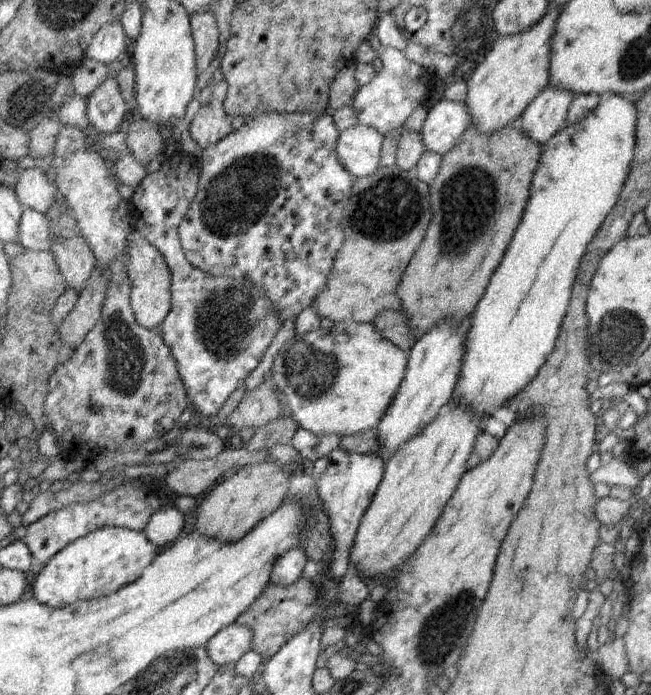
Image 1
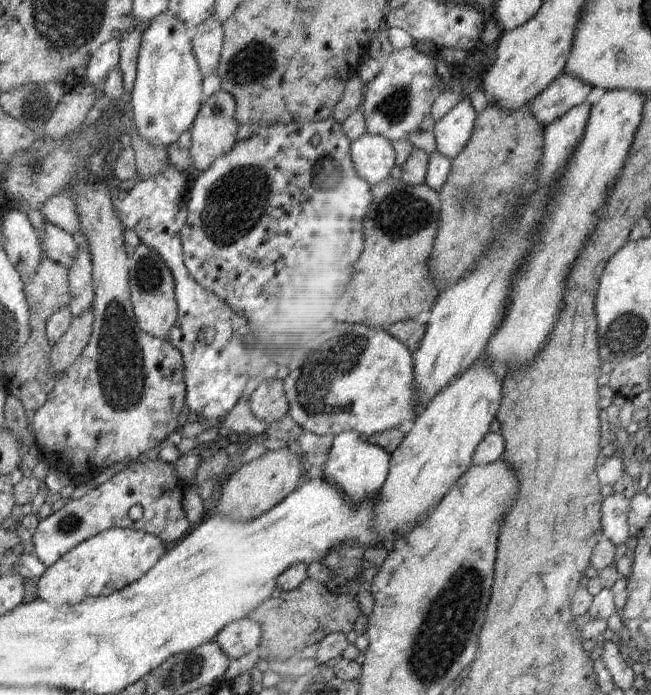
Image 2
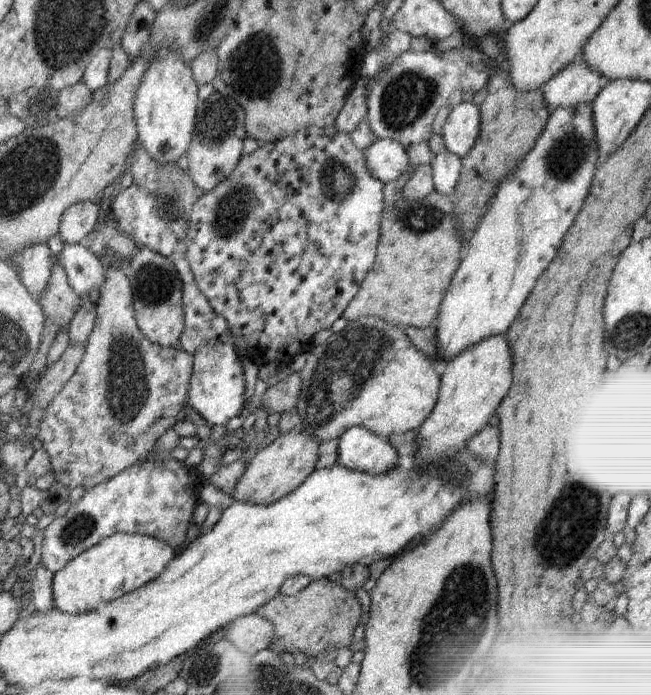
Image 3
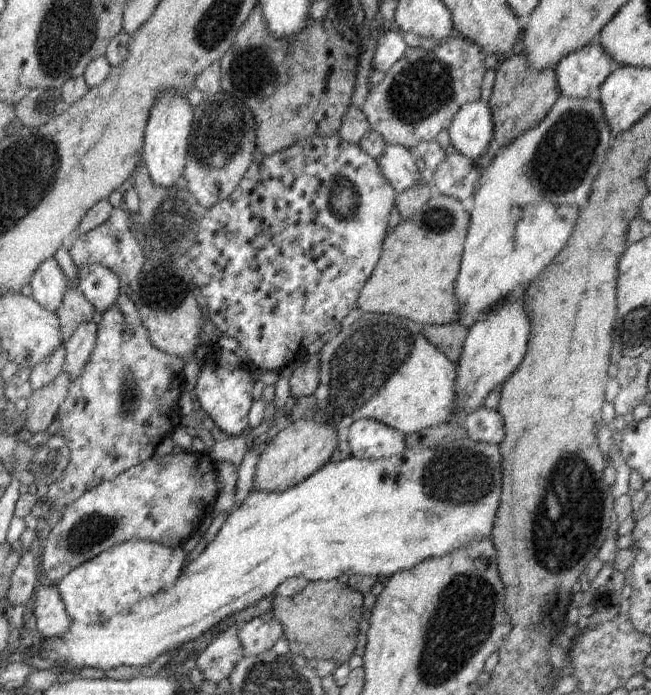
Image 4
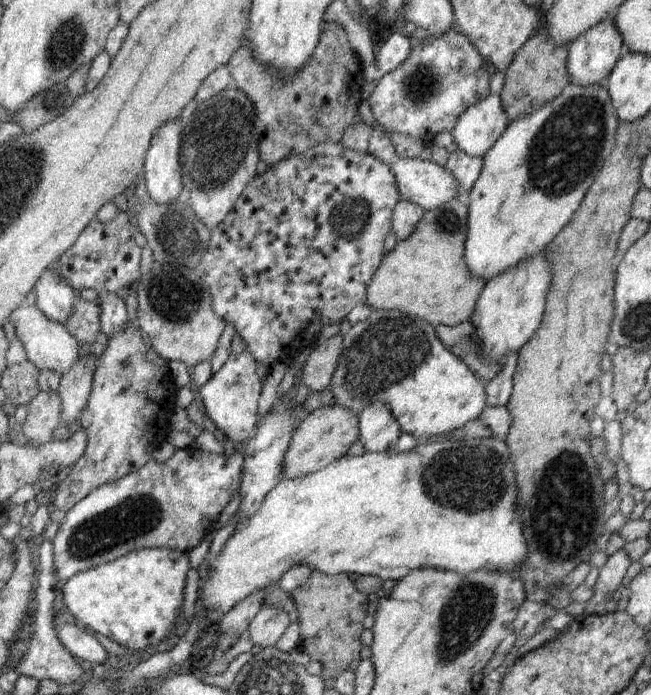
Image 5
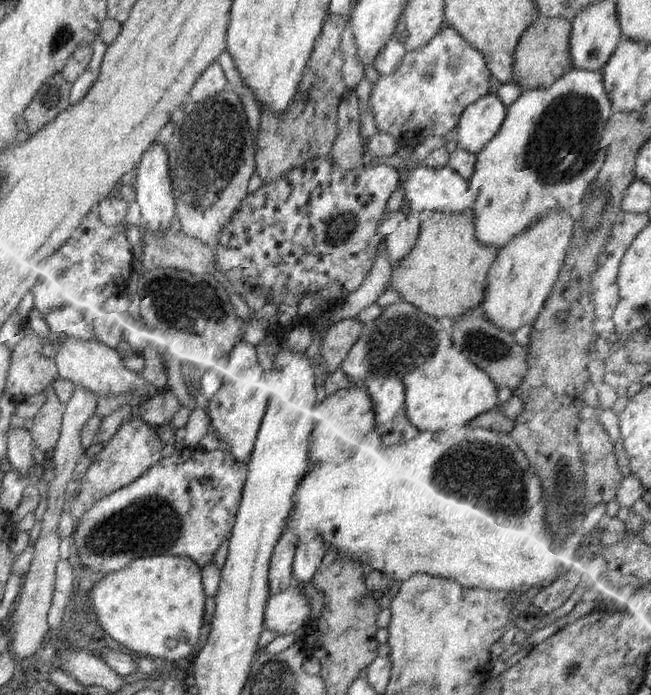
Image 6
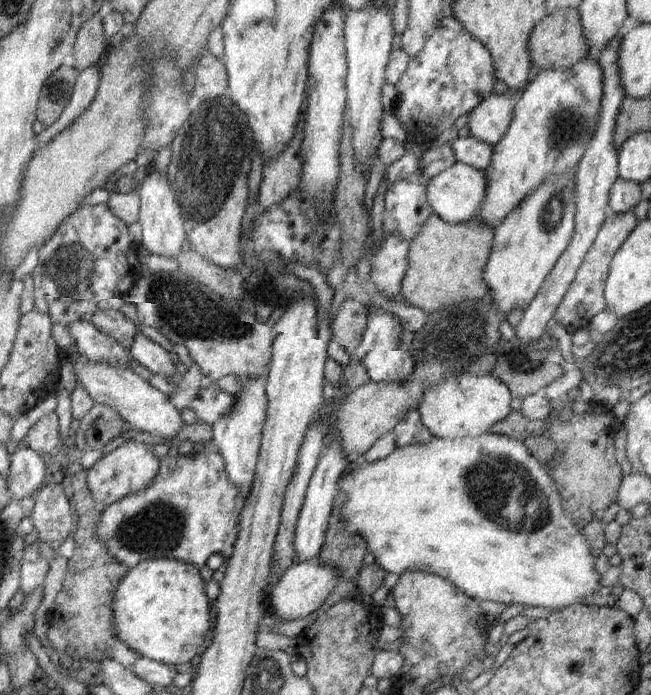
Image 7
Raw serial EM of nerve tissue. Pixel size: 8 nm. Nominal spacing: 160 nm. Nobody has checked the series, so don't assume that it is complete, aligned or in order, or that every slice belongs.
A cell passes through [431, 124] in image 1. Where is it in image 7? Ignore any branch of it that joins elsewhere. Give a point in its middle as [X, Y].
[488, 122]

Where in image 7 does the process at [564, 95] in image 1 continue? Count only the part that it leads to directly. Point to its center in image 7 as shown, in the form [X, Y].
[604, 9]

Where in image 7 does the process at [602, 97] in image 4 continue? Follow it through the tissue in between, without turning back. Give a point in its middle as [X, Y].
[649, 56]

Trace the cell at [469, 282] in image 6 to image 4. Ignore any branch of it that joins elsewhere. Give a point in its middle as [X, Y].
[420, 261]

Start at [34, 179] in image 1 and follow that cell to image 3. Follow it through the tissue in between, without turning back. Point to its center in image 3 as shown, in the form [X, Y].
[78, 223]

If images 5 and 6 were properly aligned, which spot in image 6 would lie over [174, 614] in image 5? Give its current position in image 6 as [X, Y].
[183, 614]

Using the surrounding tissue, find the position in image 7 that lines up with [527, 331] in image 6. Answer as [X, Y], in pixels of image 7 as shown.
[520, 334]

